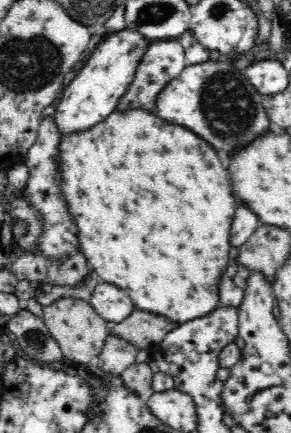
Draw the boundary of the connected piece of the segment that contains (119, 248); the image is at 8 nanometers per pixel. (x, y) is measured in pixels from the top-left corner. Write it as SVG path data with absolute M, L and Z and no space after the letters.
M132 110L126 114L114 112L106 120L90 128L89 131L60 139L60 160L64 160L61 164L64 196L75 221L78 223L78 236L83 256L87 259L89 266L100 275L103 282L118 284L122 290L126 290L126 294L132 298L136 308L164 316L174 324L184 324L188 320L202 318L220 307L220 282L226 276L228 262L230 262L230 250L232 250L230 226L232 226L232 218L236 212L236 196L234 196L230 174L228 174L228 170L224 170L218 154L202 138L194 136L190 130L178 128L174 124L166 124L166 120L142 110Z

